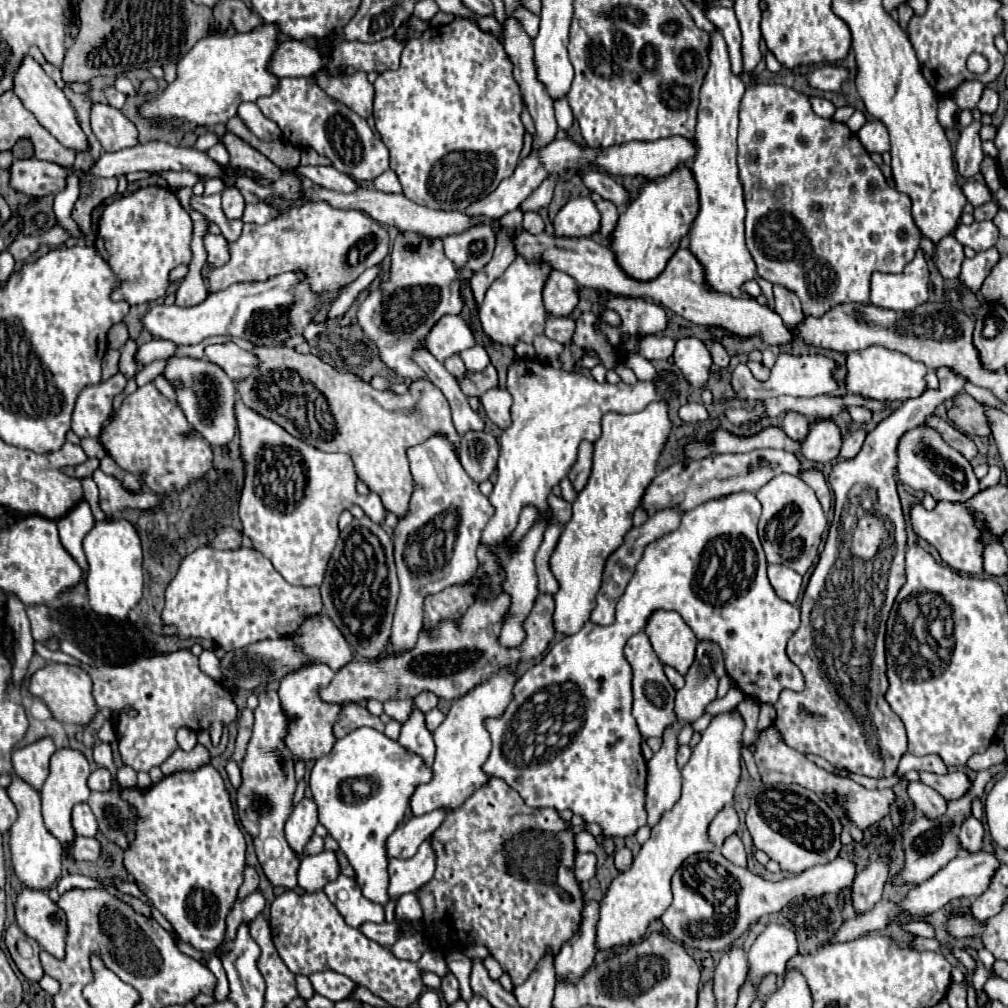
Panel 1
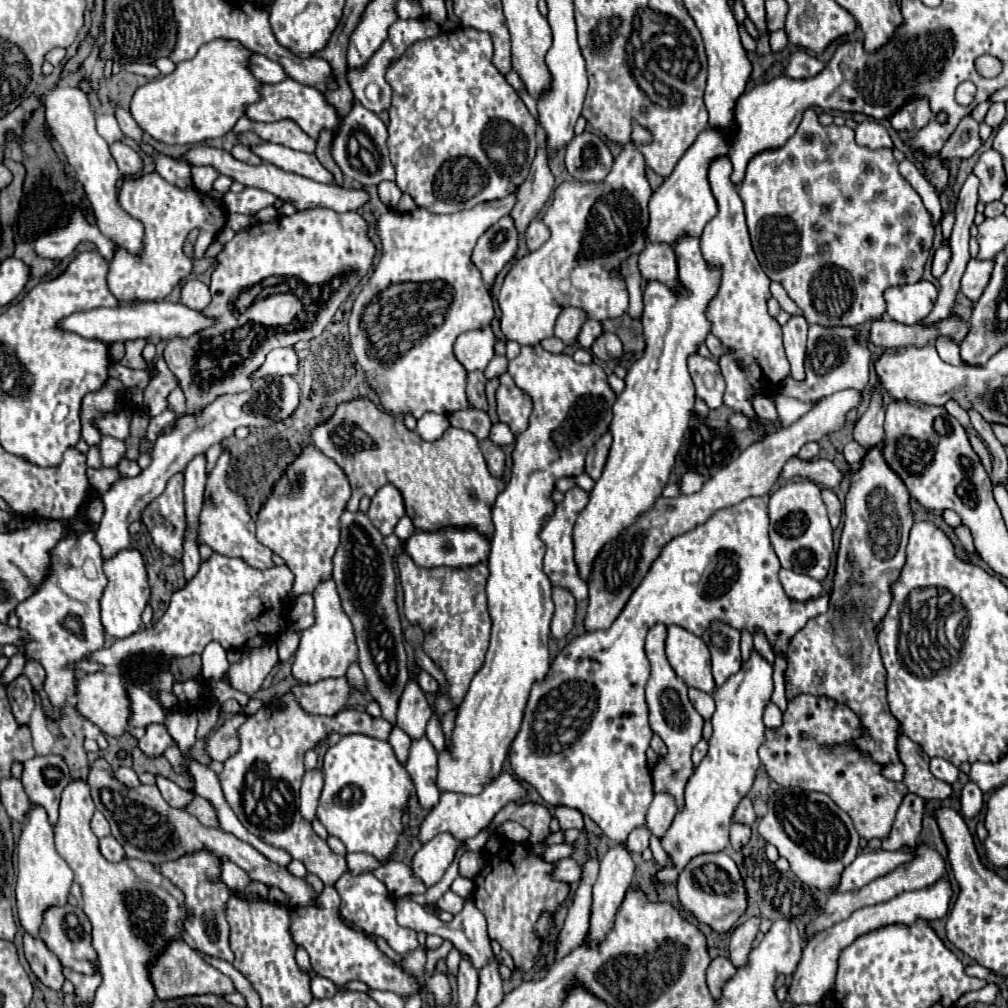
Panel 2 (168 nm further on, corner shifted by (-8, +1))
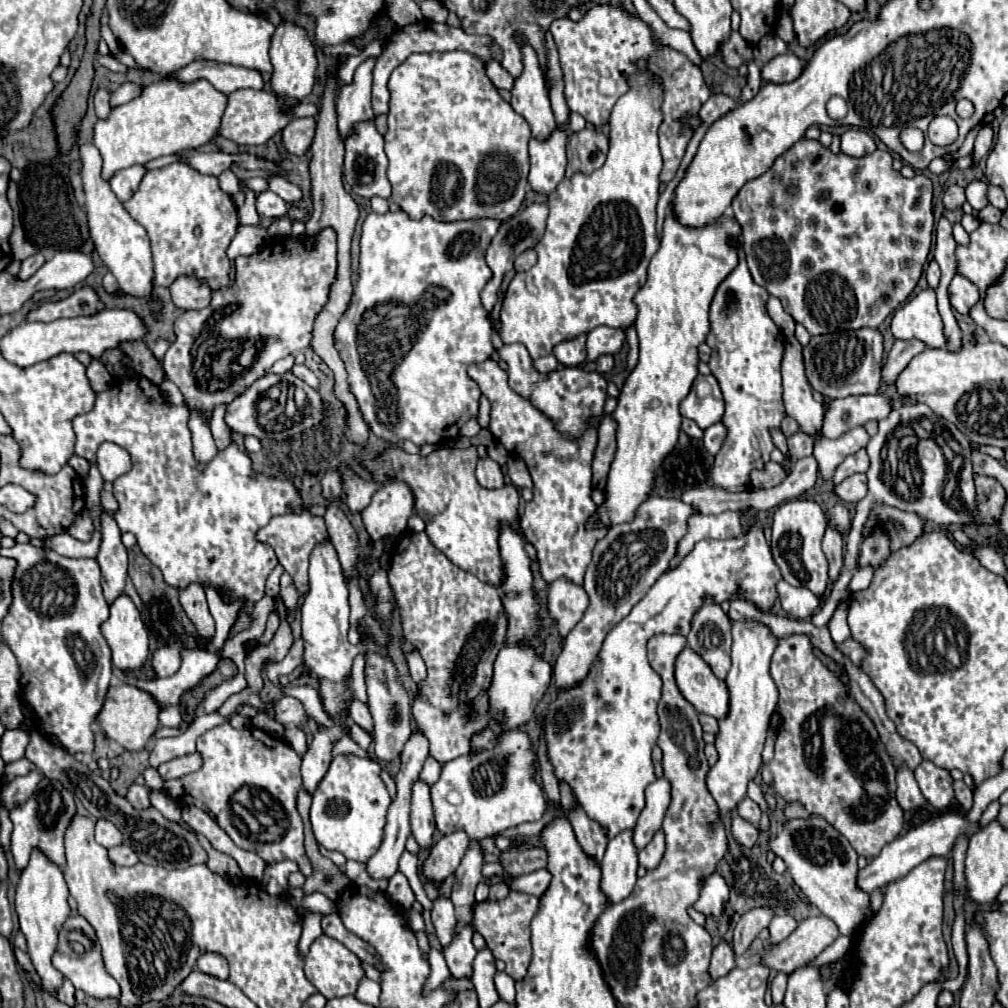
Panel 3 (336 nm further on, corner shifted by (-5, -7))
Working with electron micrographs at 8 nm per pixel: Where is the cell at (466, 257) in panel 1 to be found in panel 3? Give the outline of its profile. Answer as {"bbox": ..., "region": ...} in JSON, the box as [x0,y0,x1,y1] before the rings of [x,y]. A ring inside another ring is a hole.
{"bbox":[481,204,549,312],"region":[[[531,204],[531,206],[527,206],[523,212],[517,212],[513,218],[505,220],[505,222],[501,224],[497,236],[491,240],[485,258],[487,258],[487,266],[489,266],[491,272],[493,272],[493,278],[485,284],[485,288],[483,288],[483,292],[481,292],[481,300],[483,300],[483,306],[485,306],[487,312],[491,312],[491,310],[493,310],[493,304],[497,302],[497,290],[499,290],[499,286],[501,286],[503,274],[505,274],[507,270],[513,270],[513,262],[515,262],[515,258],[517,258],[523,250],[535,246],[535,244],[541,240],[541,236],[543,236],[543,232],[545,232],[547,212],[549,212],[549,210],[547,210],[547,204]]]}

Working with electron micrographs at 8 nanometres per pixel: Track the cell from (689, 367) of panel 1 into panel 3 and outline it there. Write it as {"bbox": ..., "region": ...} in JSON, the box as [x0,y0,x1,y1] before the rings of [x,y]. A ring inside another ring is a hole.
{"bbox":[681,374,725,430],"region":[[[699,374],[695,378],[695,386],[699,388],[691,388],[689,396],[681,402],[681,414],[685,418],[693,418],[705,430],[723,418],[725,402],[713,374]]]}

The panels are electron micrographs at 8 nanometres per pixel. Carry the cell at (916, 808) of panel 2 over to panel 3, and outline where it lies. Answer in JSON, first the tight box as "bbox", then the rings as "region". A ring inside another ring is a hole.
{"bbox":[897,768,925,812],"region":[[[907,768],[897,770],[897,802],[903,812],[915,810],[925,804],[925,796],[921,794],[917,780],[913,778],[913,772]]]}

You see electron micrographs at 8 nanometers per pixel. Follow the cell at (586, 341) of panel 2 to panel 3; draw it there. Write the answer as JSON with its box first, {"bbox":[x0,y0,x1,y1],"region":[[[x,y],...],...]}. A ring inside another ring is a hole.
{"bbox":[587,326,625,360],"region":[[[597,326],[587,334],[587,360],[597,360],[601,354],[617,354],[625,342],[625,332]]]}

